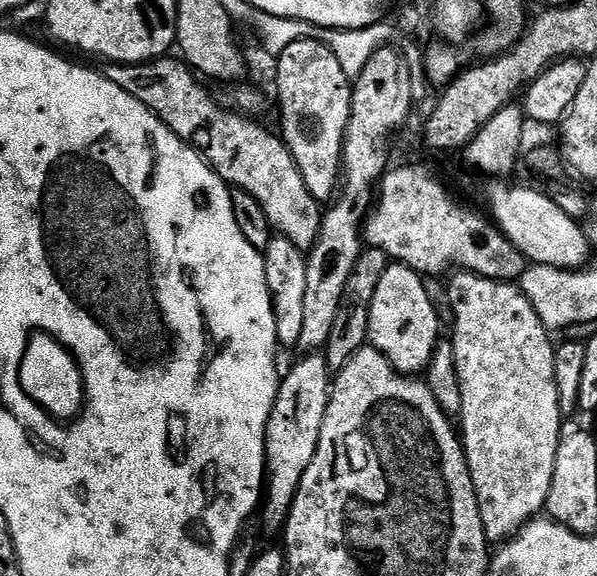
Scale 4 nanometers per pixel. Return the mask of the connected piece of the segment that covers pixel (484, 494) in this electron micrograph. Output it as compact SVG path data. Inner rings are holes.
M467 271L453 272L451 277L448 301L456 316L456 334L451 334L450 340L461 389L458 425L462 430L464 454L482 515L482 527L489 542L503 543L515 537L539 514L536 512L539 509L541 512L548 504L562 424L558 383L554 379L556 351L554 341L548 338L551 337L549 330L540 322L519 284L486 279Z

